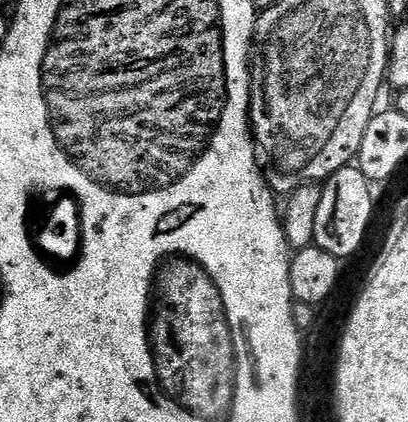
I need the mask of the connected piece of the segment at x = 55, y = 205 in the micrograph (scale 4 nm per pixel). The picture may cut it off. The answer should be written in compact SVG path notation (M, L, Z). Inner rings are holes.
M32 188L32 192L28 192L28 204L24 204L24 237L28 239L28 248L32 248L32 256L36 256L52 276L64 276L68 269L79 266L86 250L86 218L80 192L76 192L76 188Z

